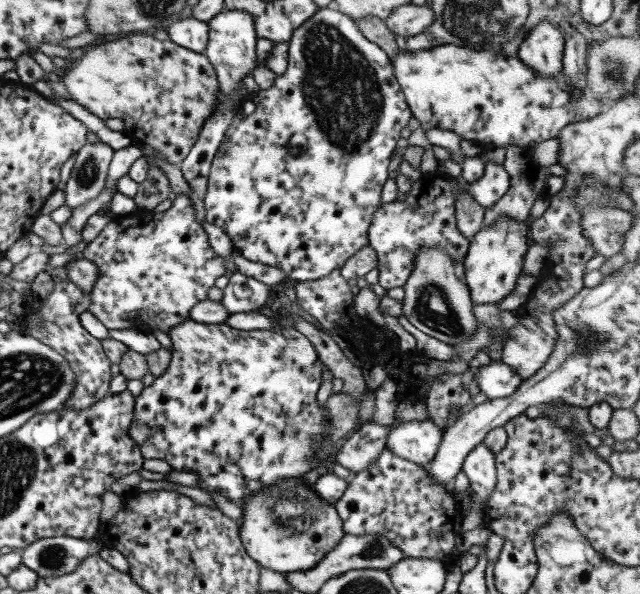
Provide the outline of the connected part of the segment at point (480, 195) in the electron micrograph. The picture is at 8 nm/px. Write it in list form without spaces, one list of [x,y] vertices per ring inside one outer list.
[[[477,154],[484,163],[484,174],[472,183],[464,182],[462,187],[483,209],[495,203],[508,188],[510,179],[501,164],[491,162],[484,154]]]

